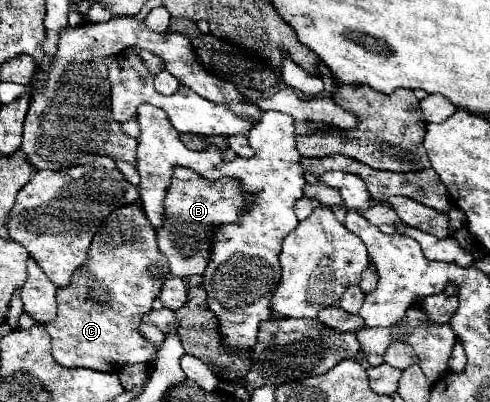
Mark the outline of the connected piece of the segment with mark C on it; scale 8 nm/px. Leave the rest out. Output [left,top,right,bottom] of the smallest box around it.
[46,204,170,372]

